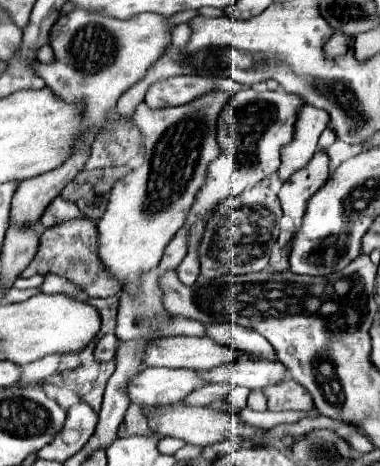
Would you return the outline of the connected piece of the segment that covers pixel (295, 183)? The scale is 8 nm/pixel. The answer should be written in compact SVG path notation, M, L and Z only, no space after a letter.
M316 150L314 158L302 170L298 170L298 174L292 174L282 184L278 198L284 214L292 214L296 228L302 222L310 194L314 194L314 190L318 190L318 186L322 186L322 182L326 182L328 176L330 176L328 154L324 150Z

